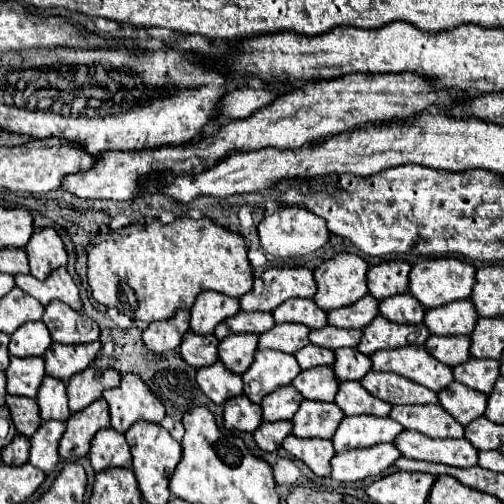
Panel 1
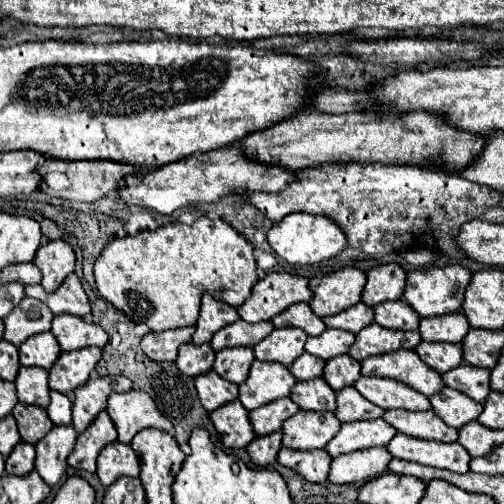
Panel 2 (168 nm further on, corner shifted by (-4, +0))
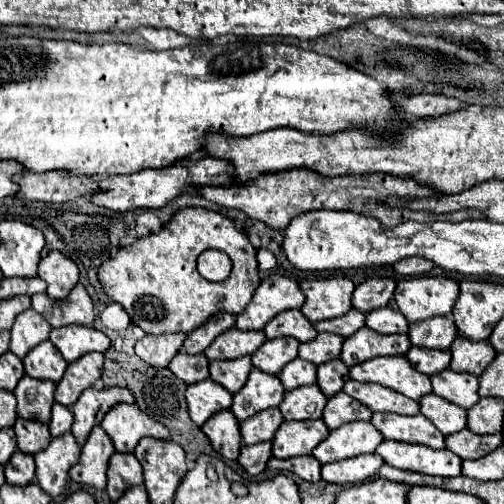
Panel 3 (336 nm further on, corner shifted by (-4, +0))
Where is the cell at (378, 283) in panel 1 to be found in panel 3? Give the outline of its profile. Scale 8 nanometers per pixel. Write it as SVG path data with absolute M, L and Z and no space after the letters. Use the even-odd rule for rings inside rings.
M372 277L360 283L352 295L352 305L362 313L384 307L394 299L396 281L390 277Z

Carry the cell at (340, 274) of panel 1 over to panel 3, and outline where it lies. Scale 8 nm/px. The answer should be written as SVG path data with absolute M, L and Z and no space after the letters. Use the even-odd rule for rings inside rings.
M332 277L322 281L302 281L300 289L306 295L302 313L312 321L334 319L352 309L354 283L348 277Z

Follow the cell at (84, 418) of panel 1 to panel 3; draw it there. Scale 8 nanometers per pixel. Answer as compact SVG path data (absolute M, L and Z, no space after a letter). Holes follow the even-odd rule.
M98 425L92 429L90 437L82 445L82 453L76 465L70 469L70 479L92 485L96 489L106 487L106 467L108 459L114 453L112 439L104 433L104 429Z

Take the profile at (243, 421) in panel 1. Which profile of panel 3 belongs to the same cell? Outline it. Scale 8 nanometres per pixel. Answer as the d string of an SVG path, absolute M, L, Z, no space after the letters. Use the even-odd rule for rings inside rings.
M222 409L214 413L204 425L202 431L208 435L212 447L226 459L238 459L242 449L240 421L234 417L230 409Z

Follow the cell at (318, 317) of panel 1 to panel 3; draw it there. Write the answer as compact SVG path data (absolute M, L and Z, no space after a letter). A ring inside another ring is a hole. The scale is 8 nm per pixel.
M290 309L290 311L282 311L278 313L266 327L266 337L274 339L280 335L288 335L288 337L296 337L298 341L312 341L318 331L314 329L314 325L304 317L304 313L300 309Z

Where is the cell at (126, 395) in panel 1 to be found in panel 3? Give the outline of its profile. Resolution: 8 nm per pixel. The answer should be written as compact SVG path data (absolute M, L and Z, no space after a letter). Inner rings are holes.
M118 403L106 415L100 427L110 435L116 451L132 453L142 437L170 439L168 429L156 419L140 411L136 403Z

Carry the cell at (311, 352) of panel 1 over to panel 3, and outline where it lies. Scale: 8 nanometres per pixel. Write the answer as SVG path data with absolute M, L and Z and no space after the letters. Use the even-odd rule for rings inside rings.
M298 357L298 359L290 361L278 377L288 391L302 387L302 385L312 385L312 383L316 383L316 365Z

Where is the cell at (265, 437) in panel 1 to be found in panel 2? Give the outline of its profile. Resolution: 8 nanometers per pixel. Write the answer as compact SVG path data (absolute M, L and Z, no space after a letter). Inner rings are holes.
M276 431L276 433L270 433L266 437L256 437L252 439L252 443L246 447L248 455L250 455L250 461L258 467L266 467L270 463L276 461L276 455L282 447L282 433Z

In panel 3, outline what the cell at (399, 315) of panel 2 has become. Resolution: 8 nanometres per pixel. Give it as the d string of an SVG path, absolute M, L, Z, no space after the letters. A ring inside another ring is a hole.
M380 307L366 313L366 327L378 333L408 333L408 319L396 307Z

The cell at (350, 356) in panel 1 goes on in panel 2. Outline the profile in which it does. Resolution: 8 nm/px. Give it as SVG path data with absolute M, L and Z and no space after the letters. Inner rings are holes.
M340 355L334 357L332 361L328 361L324 365L324 373L322 379L334 389L340 391L342 387L354 385L360 377L360 363L356 359L352 359L350 355Z

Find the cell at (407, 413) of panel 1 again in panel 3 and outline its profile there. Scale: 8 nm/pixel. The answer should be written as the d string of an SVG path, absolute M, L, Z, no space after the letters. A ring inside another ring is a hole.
M374 413L372 423L384 435L384 439L420 443L432 449L444 449L444 435L432 425L432 421L424 419L422 413L408 417L398 413Z

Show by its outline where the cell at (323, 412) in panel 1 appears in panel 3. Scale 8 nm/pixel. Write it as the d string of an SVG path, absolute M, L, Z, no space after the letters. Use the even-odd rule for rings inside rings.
M322 419L318 421L284 421L274 435L272 453L278 459L310 455L316 445L328 437L330 429Z

